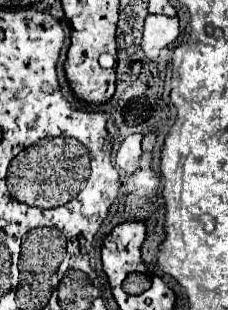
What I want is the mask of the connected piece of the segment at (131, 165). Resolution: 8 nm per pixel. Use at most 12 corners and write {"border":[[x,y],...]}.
{"border":[[142,134],[122,142],[116,164],[126,174],[138,170]]}

